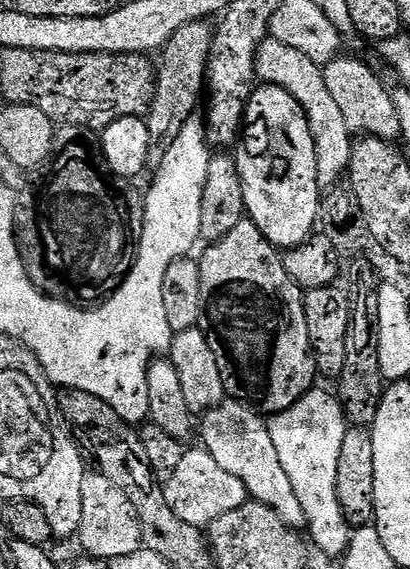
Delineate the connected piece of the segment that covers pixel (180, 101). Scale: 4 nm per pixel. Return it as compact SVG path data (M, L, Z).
M208 19L187 22L187 26L179 26L175 34L159 53L157 68L157 93L149 107L148 116L144 117L147 130L151 134L150 165L160 164L163 154L179 138L179 130L183 130L183 122L191 118L197 111L197 99L202 99L203 89L207 84L209 55L215 28Z

